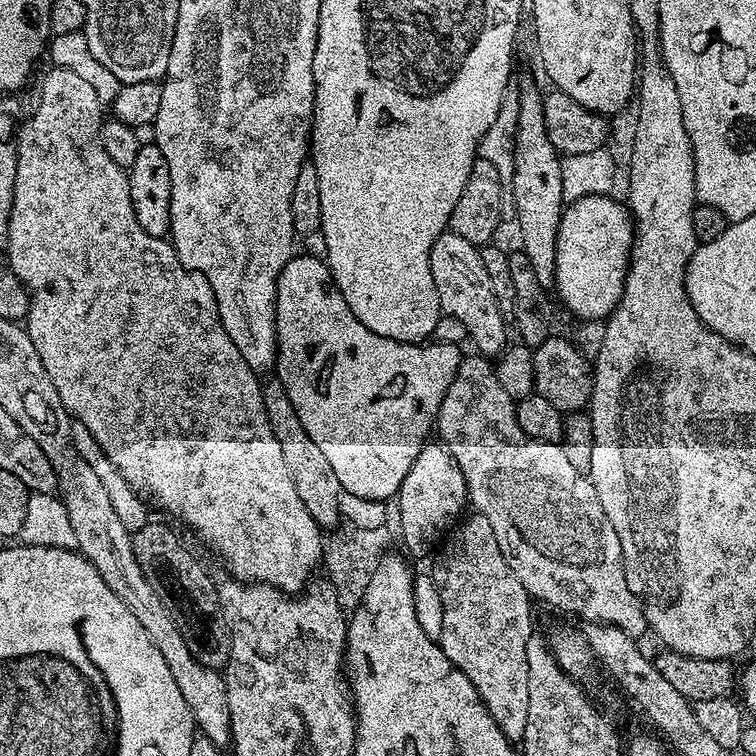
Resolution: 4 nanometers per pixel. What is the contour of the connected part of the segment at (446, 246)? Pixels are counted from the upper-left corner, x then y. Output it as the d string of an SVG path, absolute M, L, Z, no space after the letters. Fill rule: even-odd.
M446 230L430 250L430 274L434 274L434 290L440 295L441 313L458 318L458 322L466 326L468 340L476 343L475 351L479 355L499 357L510 343L510 324L498 306L498 298L494 298L486 266L482 266L480 248Z

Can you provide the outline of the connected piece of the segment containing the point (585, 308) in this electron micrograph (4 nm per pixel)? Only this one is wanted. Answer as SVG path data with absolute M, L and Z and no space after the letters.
M608 194L578 198L560 216L554 292L574 315L584 320L603 321L616 309L628 273L634 221L627 203L619 204L612 198Z

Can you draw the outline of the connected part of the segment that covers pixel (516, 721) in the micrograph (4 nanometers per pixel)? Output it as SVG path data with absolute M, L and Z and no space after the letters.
M478 511L465 515L453 527L435 556L430 575L442 598L440 649L474 682L474 690L478 690L486 710L490 710L490 718L498 722L498 730L510 741L523 741L526 718L530 714L526 646L534 639L534 604L526 586L510 570L508 559L498 546L498 534L490 526L490 518Z

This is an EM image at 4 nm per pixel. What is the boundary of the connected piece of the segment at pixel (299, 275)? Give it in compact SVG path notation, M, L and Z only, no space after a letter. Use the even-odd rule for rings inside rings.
M293 255L276 283L275 379L286 390L290 402L294 402L298 419L314 446L321 448L330 466L334 466L341 489L358 498L388 502L399 493L402 478L410 474L414 458L418 458L431 437L428 435L433 435L444 390L458 374L460 351L455 344L400 344L365 332L349 313L346 302L340 299L327 263L318 257Z

